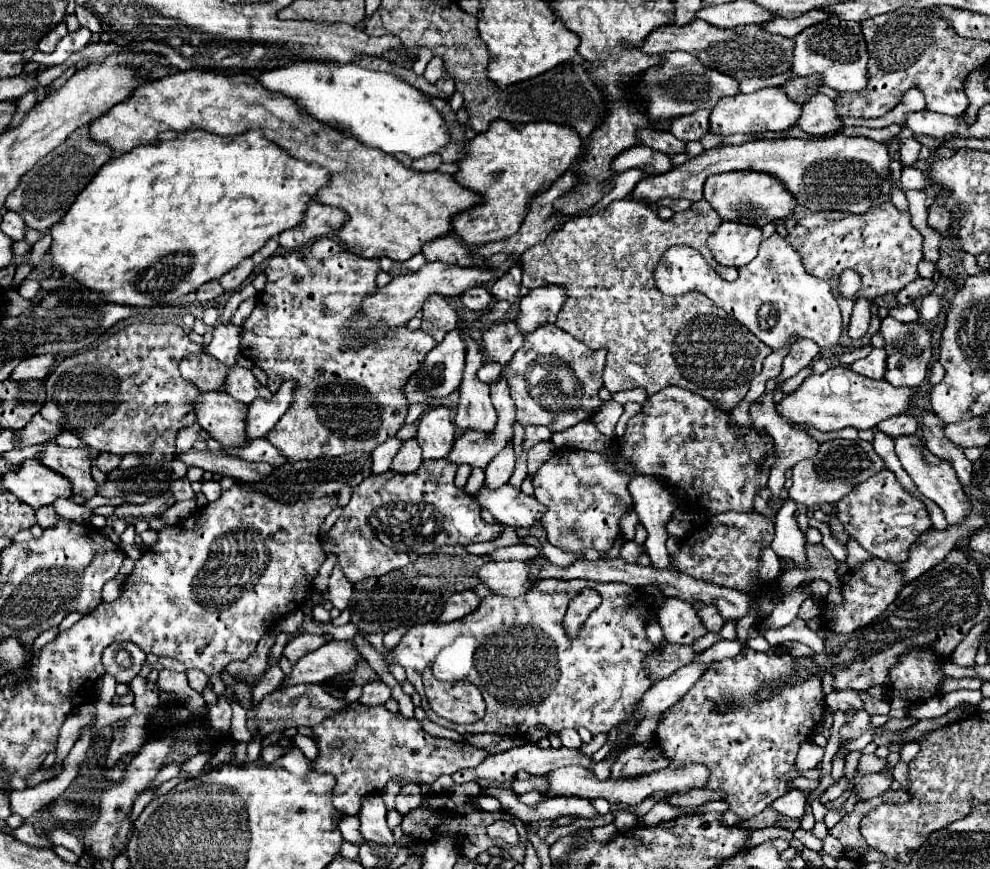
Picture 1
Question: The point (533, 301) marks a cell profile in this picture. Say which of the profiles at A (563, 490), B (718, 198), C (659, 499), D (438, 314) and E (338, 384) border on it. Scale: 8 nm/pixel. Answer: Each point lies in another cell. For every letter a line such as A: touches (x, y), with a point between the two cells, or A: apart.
A: apart
B: apart
C: apart
D: apart
E: apart

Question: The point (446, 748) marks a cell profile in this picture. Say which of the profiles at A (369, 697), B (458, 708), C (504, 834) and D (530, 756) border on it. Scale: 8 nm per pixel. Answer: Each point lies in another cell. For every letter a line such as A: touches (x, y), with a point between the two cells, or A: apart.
A: touches (369, 705)
B: apart
C: apart
D: touches (470, 767)

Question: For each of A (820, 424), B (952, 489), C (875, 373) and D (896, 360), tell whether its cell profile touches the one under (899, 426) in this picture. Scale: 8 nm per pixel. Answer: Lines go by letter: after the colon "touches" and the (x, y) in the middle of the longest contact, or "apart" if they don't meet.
A: touches (890, 418)
B: touches (903, 435)
C: apart
D: apart

